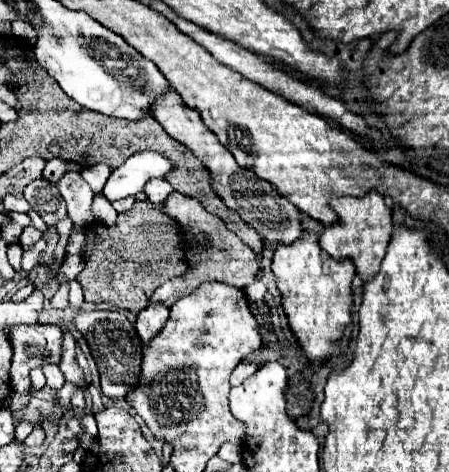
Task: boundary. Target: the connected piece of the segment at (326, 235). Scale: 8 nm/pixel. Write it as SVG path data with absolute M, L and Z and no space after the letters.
M368 191L362 197L344 195L344 197L332 199L330 207L338 215L338 223L324 227L324 231L320 235L320 247L334 259L342 259L342 257L352 259L362 281L370 279L370 275L374 275L374 271L378 271L378 267L386 255L390 233L392 233L390 231L392 215L384 203L384 197L378 191Z

